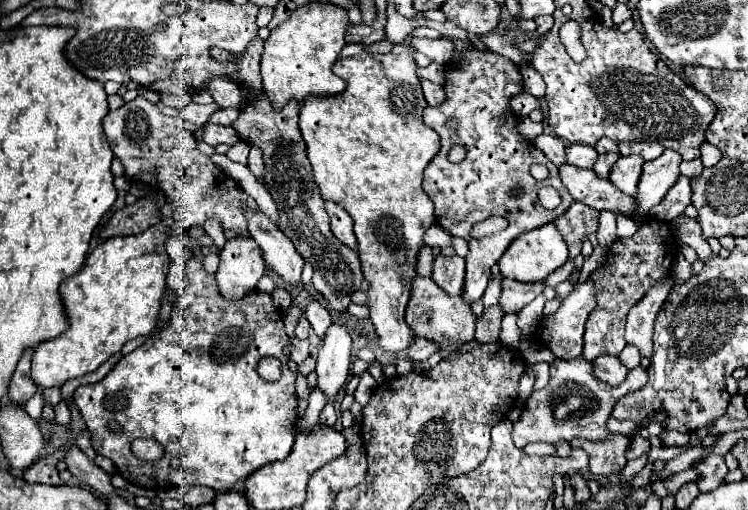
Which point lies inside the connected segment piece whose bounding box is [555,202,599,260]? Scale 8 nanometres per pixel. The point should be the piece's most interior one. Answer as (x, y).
(579, 221)

